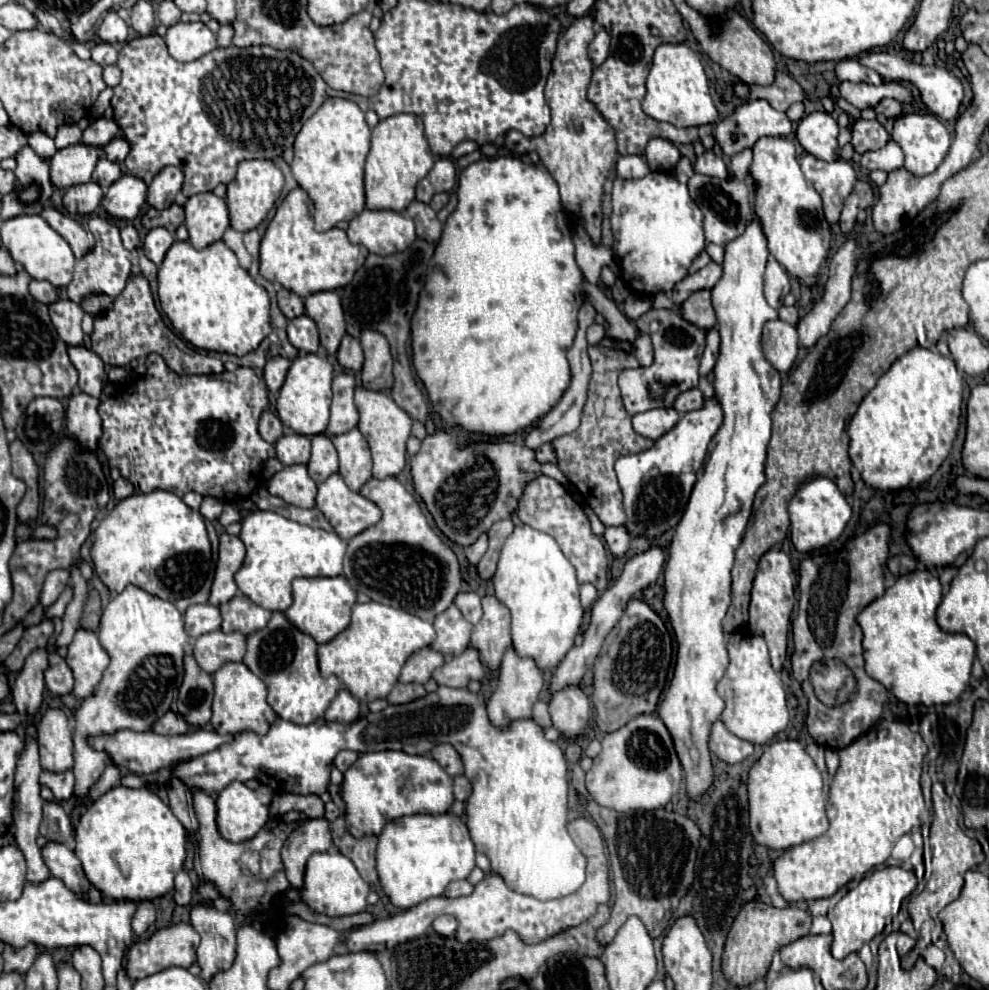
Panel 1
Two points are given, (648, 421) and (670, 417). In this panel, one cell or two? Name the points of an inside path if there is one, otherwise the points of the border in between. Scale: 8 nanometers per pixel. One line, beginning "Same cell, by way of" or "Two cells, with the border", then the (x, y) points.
Same cell, by way of (663, 415)

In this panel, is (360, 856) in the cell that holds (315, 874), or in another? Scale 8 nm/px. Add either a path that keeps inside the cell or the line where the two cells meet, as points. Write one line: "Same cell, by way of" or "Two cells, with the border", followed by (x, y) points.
Two cells, with the border (334, 849), (349, 858), (363, 877), (363, 880), (372, 885)

